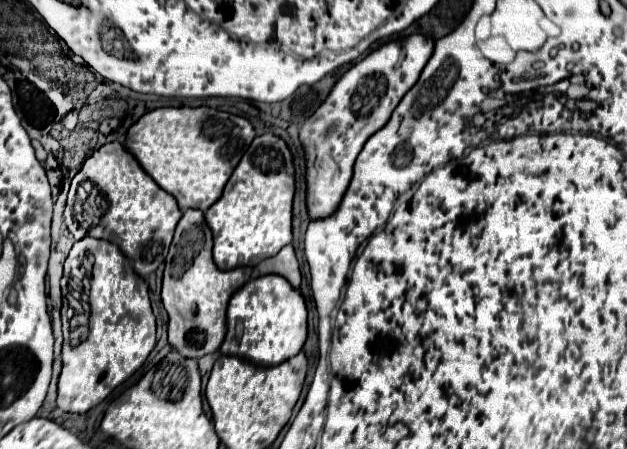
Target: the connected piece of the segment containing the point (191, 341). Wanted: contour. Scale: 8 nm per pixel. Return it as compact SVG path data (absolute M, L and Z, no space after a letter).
M188 209L184 211L170 253L166 257L164 281L162 281L162 305L168 311L168 343L180 351L184 357L200 359L208 353L220 349L226 335L226 309L232 293L254 277L276 273L286 277L294 287L300 287L300 269L294 255L294 247L284 247L278 255L264 259L256 267L236 267L232 271L222 271L212 259L212 229L204 221L204 211Z

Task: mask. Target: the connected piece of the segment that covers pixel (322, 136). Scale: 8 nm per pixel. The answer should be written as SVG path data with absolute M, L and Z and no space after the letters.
M410 35L378 47L366 59L348 69L326 101L304 121L300 127L300 141L306 149L306 203L310 219L322 219L336 211L352 179L352 167L358 153L368 137L388 123L394 107L418 81L432 49L434 41L424 35Z

